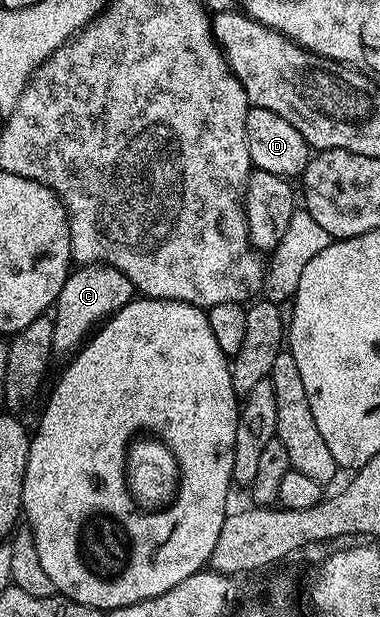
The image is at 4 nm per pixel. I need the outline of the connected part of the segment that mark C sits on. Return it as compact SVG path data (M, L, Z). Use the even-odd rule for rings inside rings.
M111 264L76 267L68 275L65 286L61 286L61 294L53 305L53 353L74 353L92 335L96 326L120 312L135 295L135 287L129 278L125 278L125 274Z

